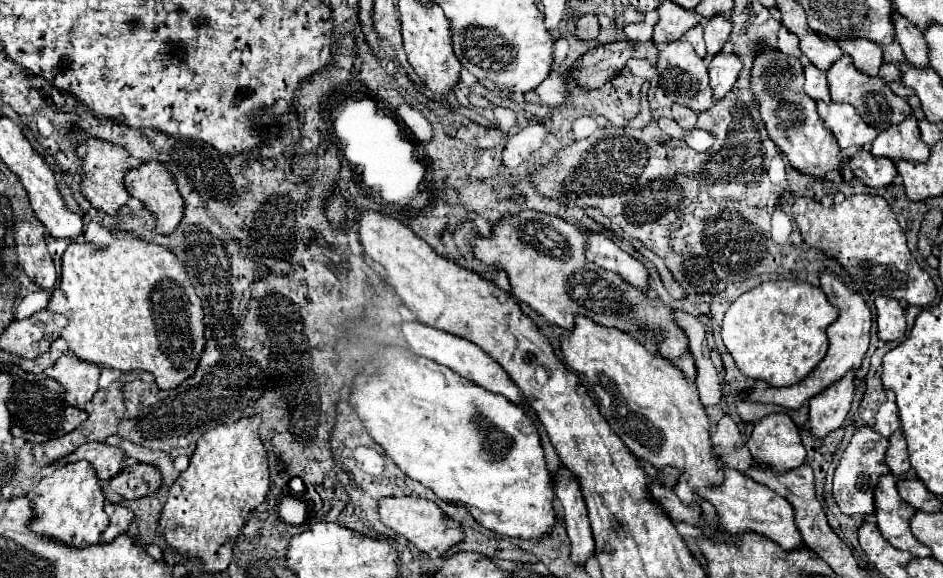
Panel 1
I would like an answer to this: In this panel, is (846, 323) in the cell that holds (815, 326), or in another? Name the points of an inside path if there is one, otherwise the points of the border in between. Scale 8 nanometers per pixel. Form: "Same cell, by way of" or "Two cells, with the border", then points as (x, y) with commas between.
Two cells, with the border (817, 366), (828, 352), (829, 339), (826, 333), (827, 328), (839, 318), (840, 314), (839, 308), (829, 302), (827, 295), (821, 287)

